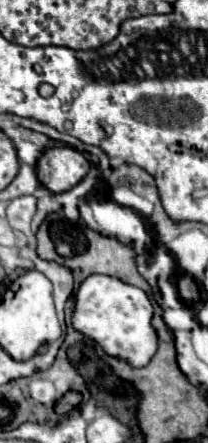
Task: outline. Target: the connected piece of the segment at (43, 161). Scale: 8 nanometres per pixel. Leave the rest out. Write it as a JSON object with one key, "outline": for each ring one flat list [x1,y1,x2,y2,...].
{"outline":[[73,147,45,149,37,161,37,175,41,183,53,193,75,187,91,169,89,159]]}

